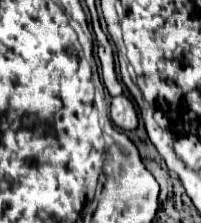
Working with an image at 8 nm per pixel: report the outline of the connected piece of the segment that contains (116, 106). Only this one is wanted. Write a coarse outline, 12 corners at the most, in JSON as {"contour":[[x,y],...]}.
{"contour":[[113,97],[111,121],[123,131],[138,126],[139,113],[129,97]]}

